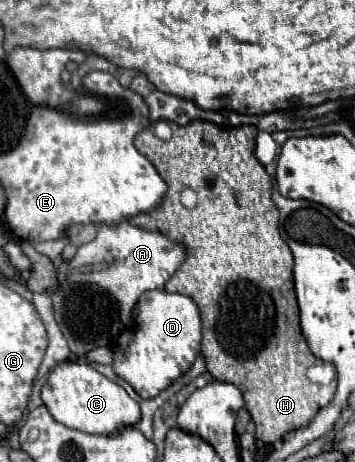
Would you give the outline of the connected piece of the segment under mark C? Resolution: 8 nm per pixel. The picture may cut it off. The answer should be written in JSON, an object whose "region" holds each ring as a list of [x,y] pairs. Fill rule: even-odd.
{"region":[[[72,359],[58,363],[48,373],[48,379],[40,391],[40,397],[46,409],[50,411],[50,415],[58,423],[84,433],[114,435],[120,427],[134,425],[140,419],[138,403],[130,399],[130,395],[120,385],[116,385],[114,381],[98,373],[92,365],[72,361]]]}

